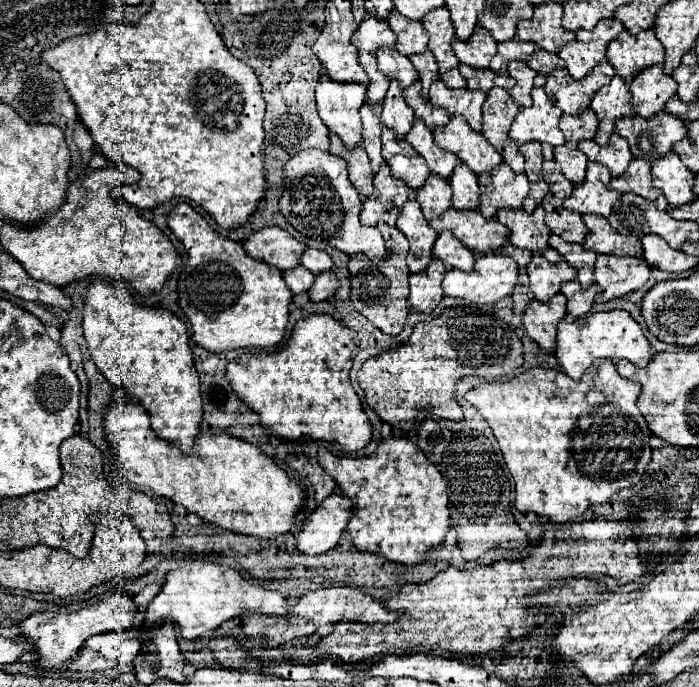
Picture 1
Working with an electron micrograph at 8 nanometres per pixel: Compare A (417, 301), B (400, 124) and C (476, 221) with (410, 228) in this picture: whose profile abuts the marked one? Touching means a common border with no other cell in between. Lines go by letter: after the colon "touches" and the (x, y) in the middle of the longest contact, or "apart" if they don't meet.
A: touches (424, 269)
B: apart
C: touches (432, 227)

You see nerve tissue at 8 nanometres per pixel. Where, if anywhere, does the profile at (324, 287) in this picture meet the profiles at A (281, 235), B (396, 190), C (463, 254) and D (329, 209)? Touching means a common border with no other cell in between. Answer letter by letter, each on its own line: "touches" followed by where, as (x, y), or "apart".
A: apart
B: apart
C: apart
D: apart

